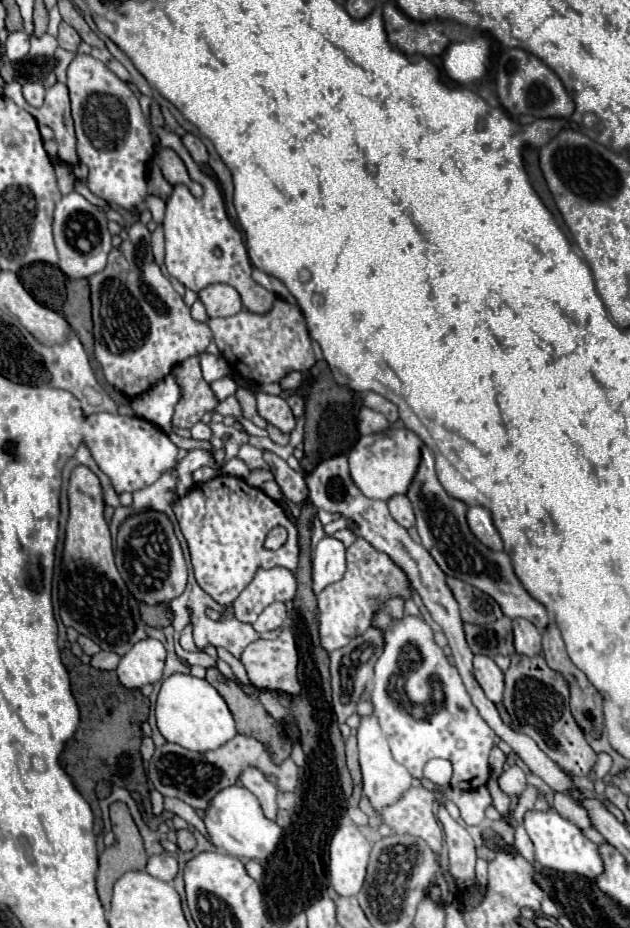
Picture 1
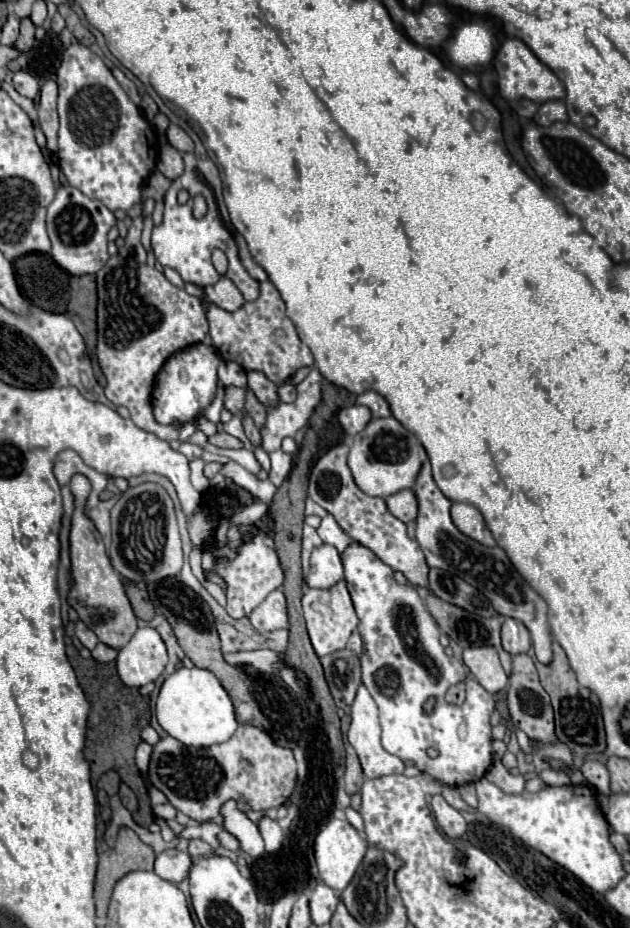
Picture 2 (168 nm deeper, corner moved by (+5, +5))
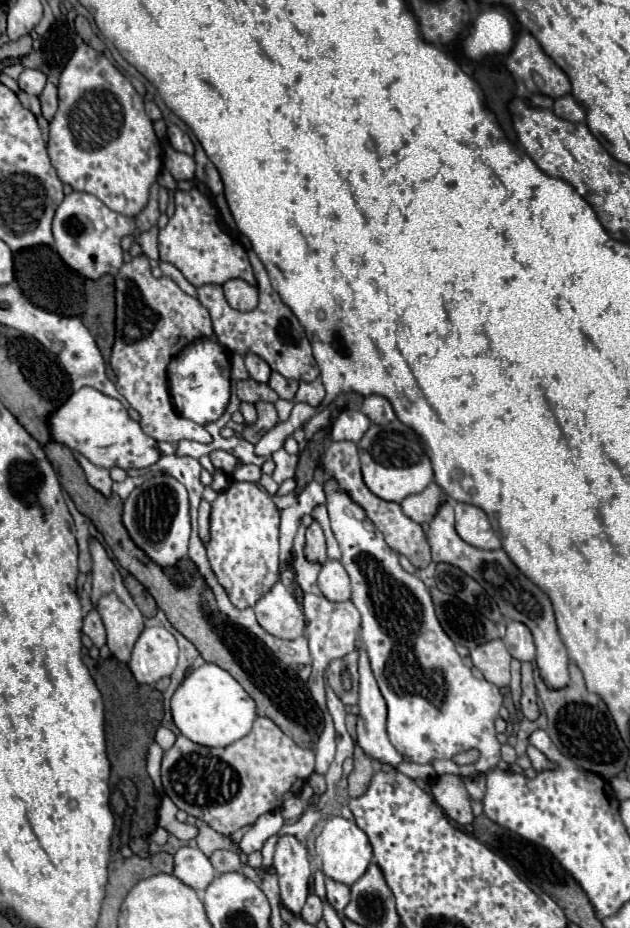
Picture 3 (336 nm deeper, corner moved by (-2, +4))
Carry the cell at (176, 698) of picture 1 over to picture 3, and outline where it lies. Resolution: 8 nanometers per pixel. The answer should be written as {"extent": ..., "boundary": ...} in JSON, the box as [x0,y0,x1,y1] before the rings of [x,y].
{"extent":[171,664,257,746],"boundary":[[[203,664],[193,670],[183,684],[175,690],[171,700],[173,722],[183,736],[201,746],[229,746],[239,738],[247,736],[257,712],[253,698],[243,690],[243,686],[221,666]]]}

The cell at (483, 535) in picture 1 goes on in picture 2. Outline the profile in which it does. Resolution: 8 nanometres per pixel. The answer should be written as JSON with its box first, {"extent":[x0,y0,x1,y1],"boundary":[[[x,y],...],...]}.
{"extent":[452,503,496,547],"boundary":[[[454,503],[452,505],[452,521],[464,535],[476,539],[478,543],[488,545],[488,547],[496,545],[492,533],[488,531],[488,527],[484,523],[482,513],[474,505],[470,505],[470,503]]]}

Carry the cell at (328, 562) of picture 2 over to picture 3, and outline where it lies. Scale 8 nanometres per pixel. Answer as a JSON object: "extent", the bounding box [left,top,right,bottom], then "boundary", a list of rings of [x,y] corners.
{"extent":[319,560,351,602],"boundary":[[[327,560],[319,572],[319,590],[331,602],[347,602],[351,598],[351,584],[345,568],[337,560]]]}

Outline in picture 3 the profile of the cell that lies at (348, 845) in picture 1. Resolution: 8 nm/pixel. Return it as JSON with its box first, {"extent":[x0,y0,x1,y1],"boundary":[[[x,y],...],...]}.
{"extent":[315,816,373,886],"boundary":[[[343,816],[327,818],[327,822],[323,826],[323,832],[315,840],[315,848],[317,848],[317,852],[323,860],[323,866],[321,866],[323,874],[327,878],[333,878],[333,880],[337,880],[341,884],[347,884],[347,886],[357,882],[365,874],[367,866],[373,860],[373,850],[371,850],[367,834],[353,820],[345,820]]]}

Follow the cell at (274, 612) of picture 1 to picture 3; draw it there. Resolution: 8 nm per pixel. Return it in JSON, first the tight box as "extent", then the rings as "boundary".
{"extent":[255,582,305,640],"boundary":[[[281,582],[255,604],[255,614],[257,622],[277,638],[295,640],[305,634],[305,614],[291,590]]]}

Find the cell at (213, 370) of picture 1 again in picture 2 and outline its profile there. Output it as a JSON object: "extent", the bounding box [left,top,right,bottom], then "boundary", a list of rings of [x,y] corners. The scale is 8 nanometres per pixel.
{"extent":[152,345,220,425],"boundary":[[[192,345],[188,349],[178,351],[172,355],[166,365],[158,371],[158,377],[154,381],[154,393],[152,393],[152,411],[154,419],[160,425],[170,425],[174,419],[190,421],[194,423],[198,415],[210,405],[216,393],[216,369],[220,365],[220,355],[212,345]]]}

